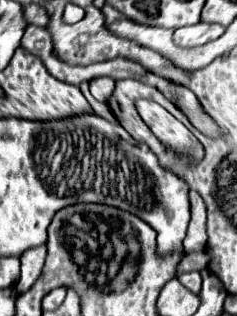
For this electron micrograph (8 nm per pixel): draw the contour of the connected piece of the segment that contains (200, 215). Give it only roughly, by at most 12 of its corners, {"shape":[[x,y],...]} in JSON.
{"shape":[[190,191],[192,219],[184,251],[204,251],[208,243],[206,205]]}

